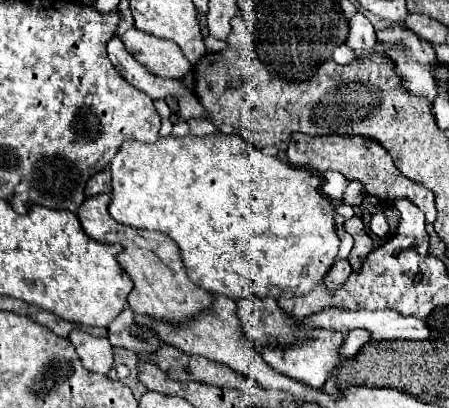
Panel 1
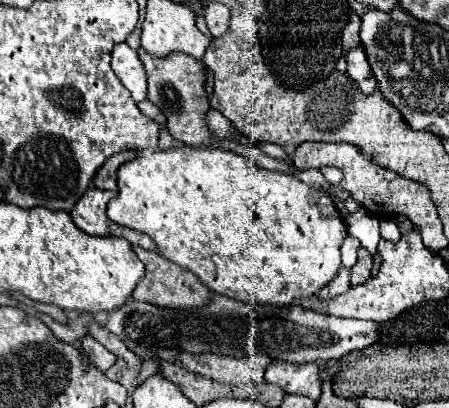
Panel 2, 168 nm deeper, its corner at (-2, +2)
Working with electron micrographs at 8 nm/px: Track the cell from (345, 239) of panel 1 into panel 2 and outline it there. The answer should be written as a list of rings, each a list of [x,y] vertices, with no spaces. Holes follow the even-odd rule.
[[[348,236],[341,247],[342,266],[354,266],[356,264],[356,250],[360,248],[360,242],[354,236]]]

